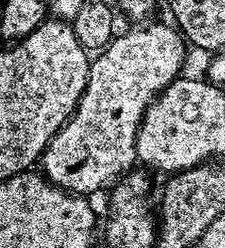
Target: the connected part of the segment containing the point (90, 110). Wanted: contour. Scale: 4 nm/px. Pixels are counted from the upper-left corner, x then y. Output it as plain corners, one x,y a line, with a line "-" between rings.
137,25
126,33
118,32
113,42
100,50
89,62
87,87
79,99
69,122
47,143
41,153
40,172
52,185
66,189
68,193
94,195
100,189
108,190
118,179
134,168
137,161
137,132
147,107
173,81
182,76
187,42
181,30
169,25
149,25
144,29

